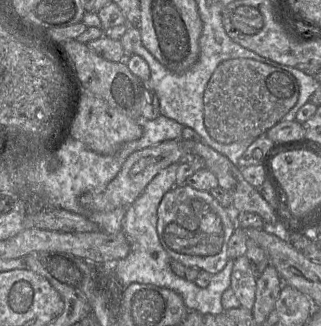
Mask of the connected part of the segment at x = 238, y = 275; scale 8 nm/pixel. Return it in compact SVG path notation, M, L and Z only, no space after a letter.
M245 255L233 260L230 288L236 294L240 305L249 310L253 310L255 303L256 281L257 278Z

